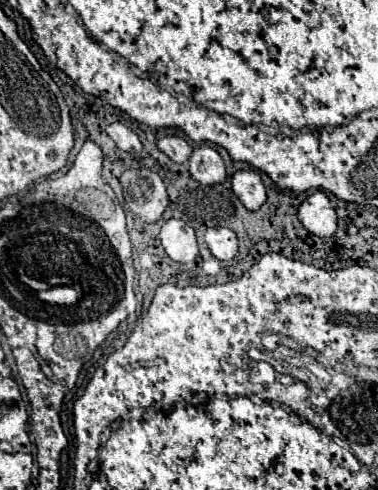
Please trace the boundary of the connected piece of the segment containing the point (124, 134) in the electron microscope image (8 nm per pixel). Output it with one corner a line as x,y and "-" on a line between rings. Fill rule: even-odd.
113,122
107,126
107,136
117,144
117,148
127,150
127,152
141,152
141,140
137,138
135,132
131,132
127,126
123,126
121,122

